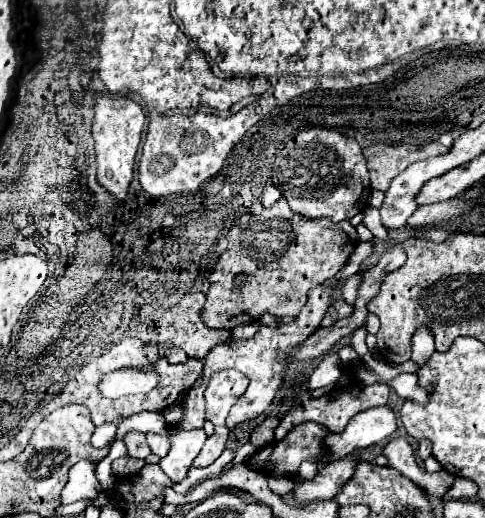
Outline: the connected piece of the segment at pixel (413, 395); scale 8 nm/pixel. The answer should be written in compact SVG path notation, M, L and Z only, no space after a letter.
M404 373L400 377L396 377L394 381L388 383L402 399L410 399L414 403L426 405L428 403L428 393L426 389L418 383L418 375L416 373Z

